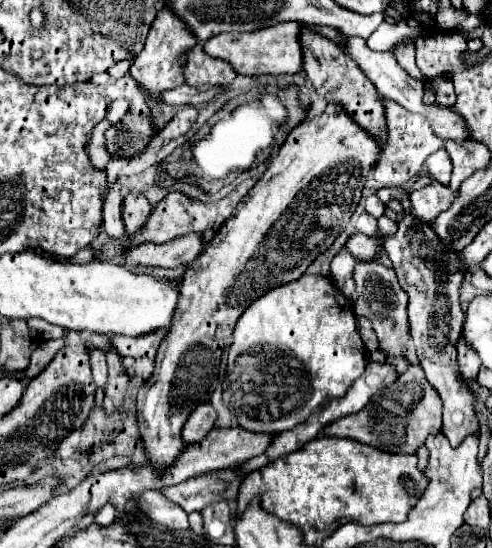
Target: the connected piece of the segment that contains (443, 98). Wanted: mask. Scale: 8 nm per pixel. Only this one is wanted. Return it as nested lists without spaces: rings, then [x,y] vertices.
[[[432,76],[432,78],[424,78],[424,84],[428,84],[430,90],[434,90],[436,102],[440,106],[454,104],[454,86],[452,86],[452,80],[442,78],[442,76]]]

